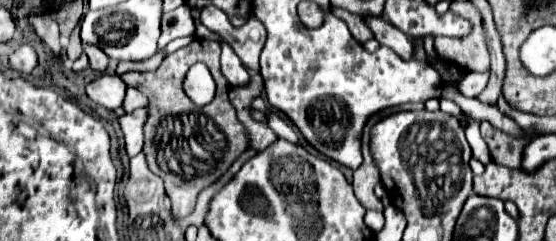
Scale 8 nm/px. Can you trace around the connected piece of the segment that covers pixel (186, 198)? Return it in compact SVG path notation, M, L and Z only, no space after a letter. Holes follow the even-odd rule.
M195 41L189 47L183 47L165 57L157 71L149 73L125 73L121 79L129 85L139 89L149 97L149 121L145 125L145 147L143 153L147 155L149 169L157 173L165 181L165 191L173 203L173 215L177 219L187 217L197 203L197 195L219 181L219 177L233 165L233 161L249 149L249 135L241 121L235 115L233 105L229 103L229 83L221 75L219 63L221 47L215 41ZM193 63L205 63L211 69L213 79L217 81L215 99L209 105L197 107L183 91L183 79ZM167 151L177 157L177 175L167 167Z

